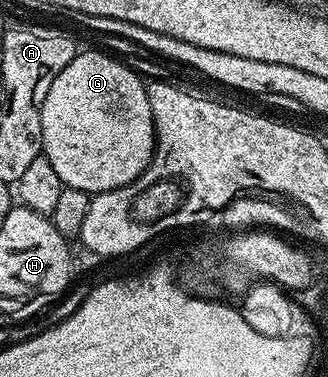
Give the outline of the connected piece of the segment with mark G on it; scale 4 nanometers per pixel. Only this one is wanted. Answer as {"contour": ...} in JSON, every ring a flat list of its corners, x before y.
{"contour":[[77,52,76,57,62,67,58,79,50,83,46,103,42,103,42,143,42,156,69,189,95,195,131,185,152,162,152,151,156,148,156,128,145,82,140,82,139,75,130,66,104,53]]}

